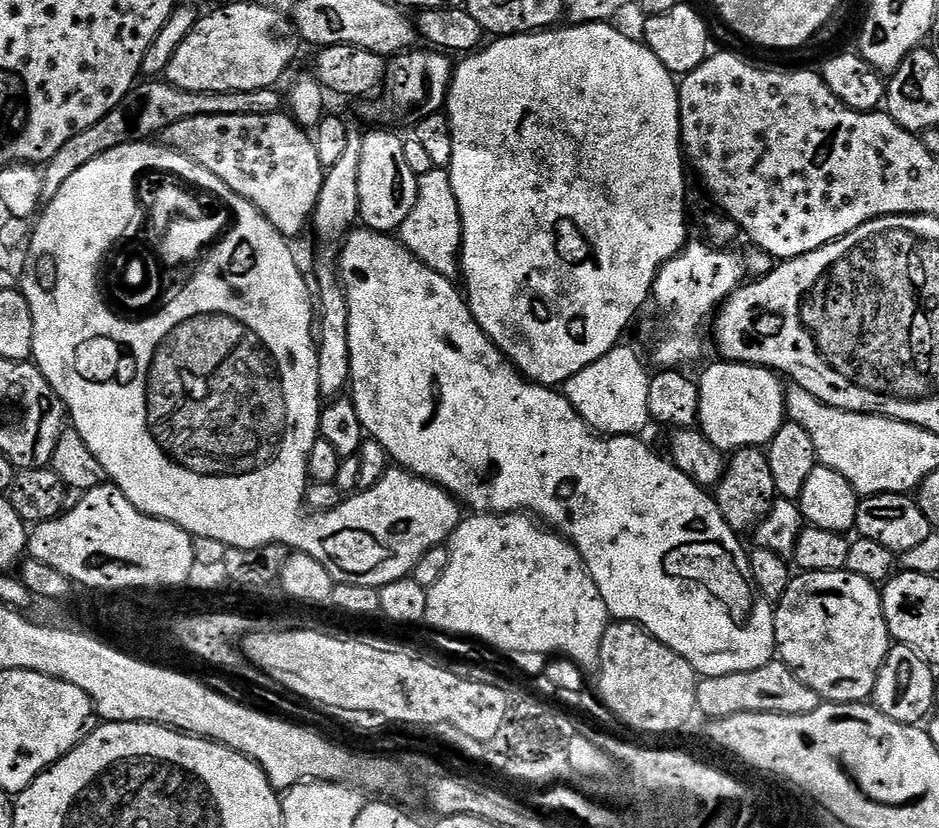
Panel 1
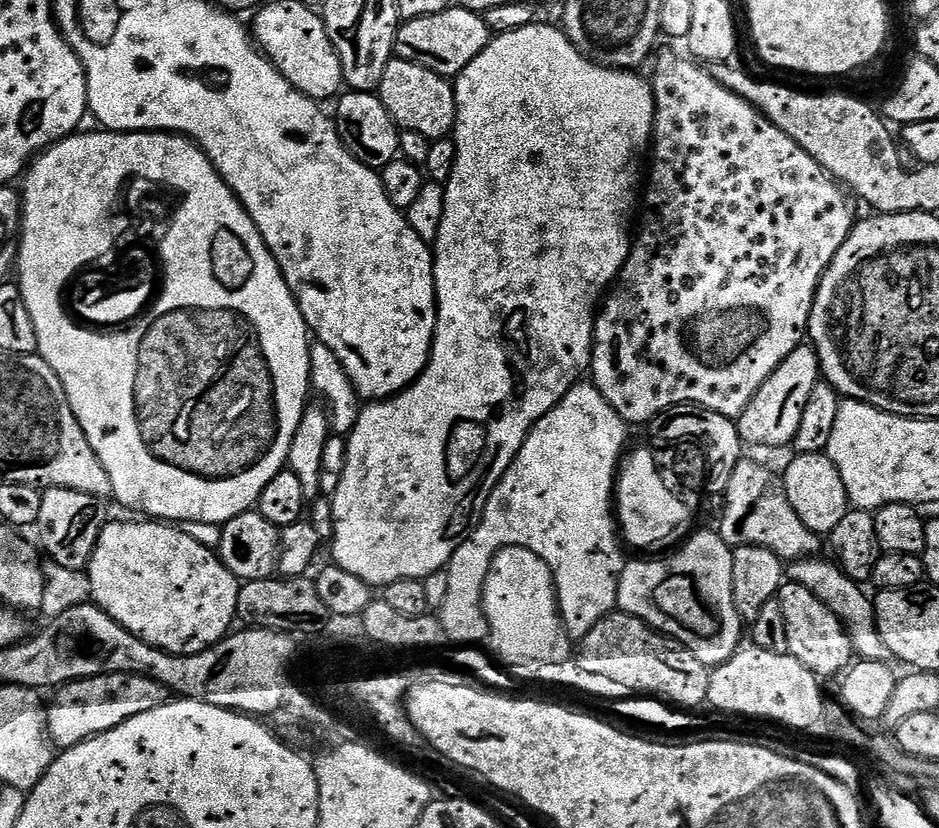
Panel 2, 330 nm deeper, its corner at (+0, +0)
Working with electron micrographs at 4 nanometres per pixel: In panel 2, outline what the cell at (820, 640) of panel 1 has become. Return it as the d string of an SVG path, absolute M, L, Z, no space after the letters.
M785 582L780 585L778 599L786 617L788 655L798 658L798 662L802 662L802 666L806 666L806 670L813 672L817 678L839 677L854 660L852 643L844 623L821 600L814 598L806 586Z

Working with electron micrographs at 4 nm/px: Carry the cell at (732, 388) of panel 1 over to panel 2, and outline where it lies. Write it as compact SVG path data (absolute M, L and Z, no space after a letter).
M810 346L794 349L778 366L778 370L774 370L774 374L762 382L750 406L746 406L746 410L738 417L741 441L745 445L757 444L760 448L791 445L794 434L798 434L798 425L802 422L802 410L806 410L806 401L820 379L820 363L814 349Z

